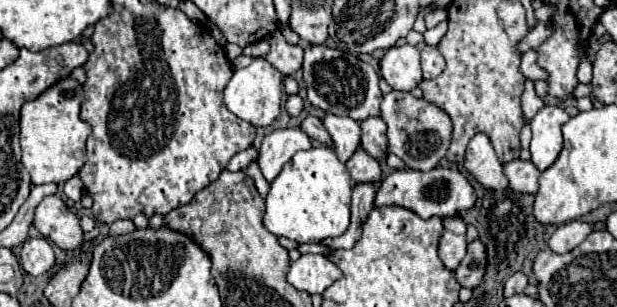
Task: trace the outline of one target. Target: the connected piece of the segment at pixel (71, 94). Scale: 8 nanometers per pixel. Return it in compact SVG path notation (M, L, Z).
M71 77L57 81L51 89L21 107L21 151L23 165L31 175L33 185L65 183L85 165L85 141L91 135L91 125L81 121L81 85Z

